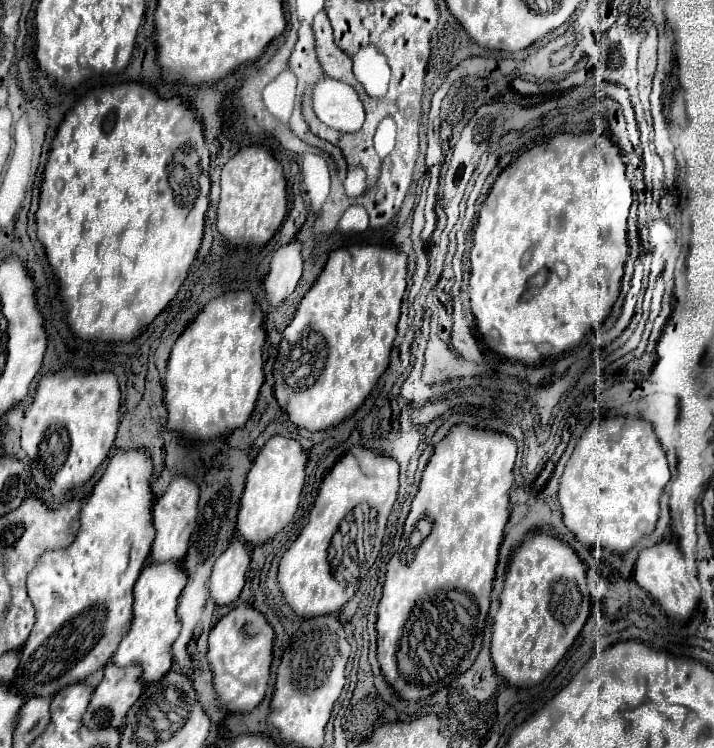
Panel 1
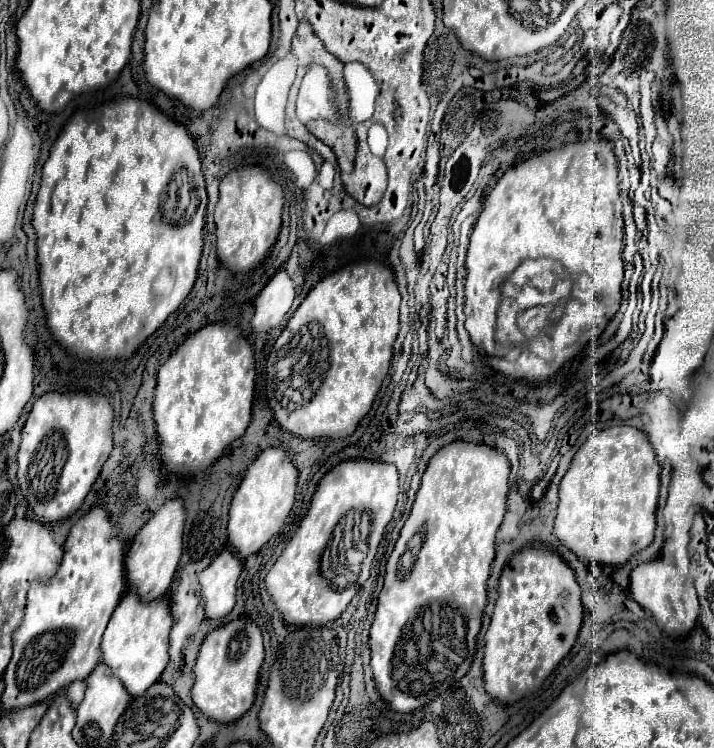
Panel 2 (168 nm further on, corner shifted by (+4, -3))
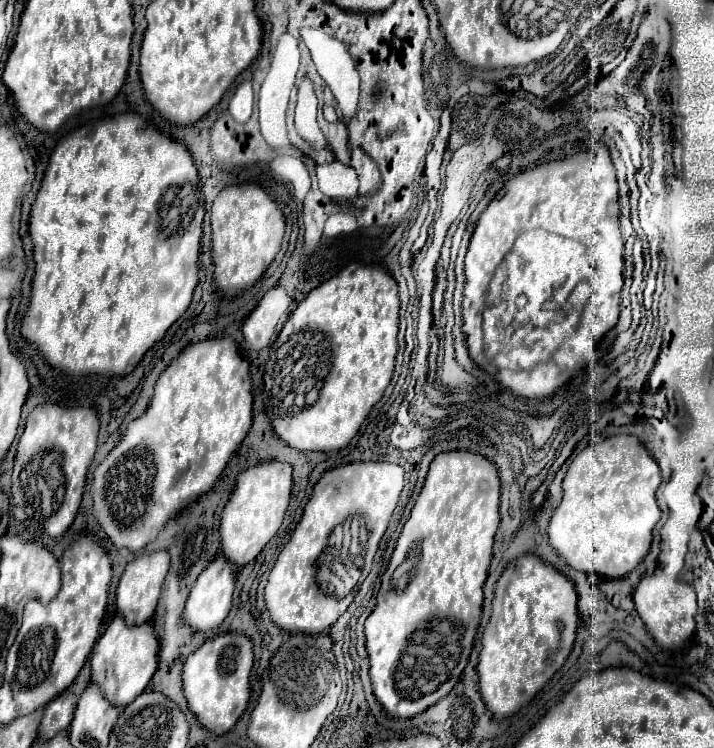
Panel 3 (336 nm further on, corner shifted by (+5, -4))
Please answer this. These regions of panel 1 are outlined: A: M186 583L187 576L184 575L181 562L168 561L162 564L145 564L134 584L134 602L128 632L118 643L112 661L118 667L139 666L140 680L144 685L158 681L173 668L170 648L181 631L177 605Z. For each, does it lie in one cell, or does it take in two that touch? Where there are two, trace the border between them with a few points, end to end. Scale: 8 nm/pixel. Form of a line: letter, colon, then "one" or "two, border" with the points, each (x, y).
A: one

